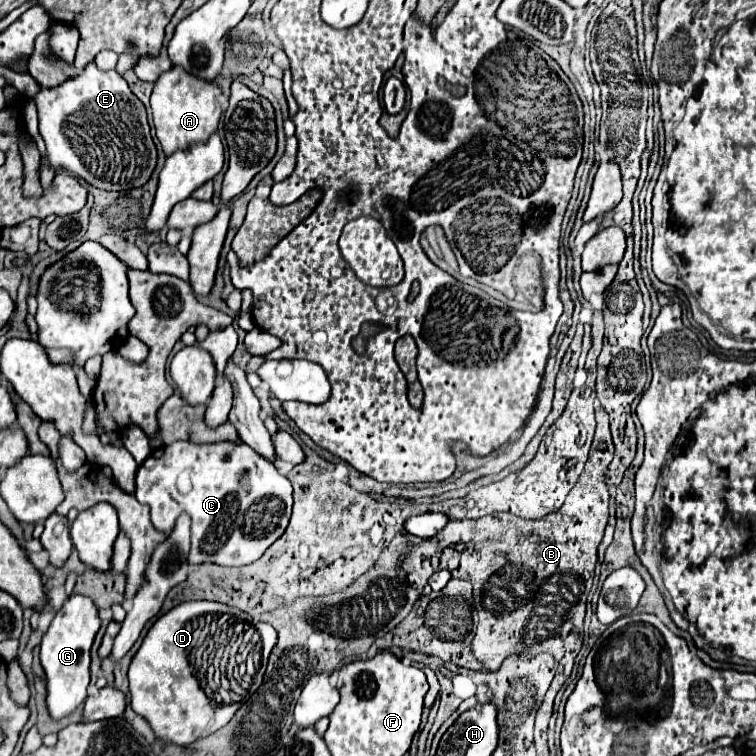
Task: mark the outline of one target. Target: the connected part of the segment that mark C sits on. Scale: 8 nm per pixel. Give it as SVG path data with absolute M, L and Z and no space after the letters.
M174 441L172 445L158 447L150 453L150 457L140 465L136 473L136 499L142 505L150 507L150 519L154 527L166 535L174 531L176 519L186 513L192 519L192 547L188 553L188 563L218 563L230 567L248 565L264 555L264 551L282 537L288 527L292 513L292 485L290 481L274 467L274 463L266 461L260 453L254 453L246 443L188 443Z

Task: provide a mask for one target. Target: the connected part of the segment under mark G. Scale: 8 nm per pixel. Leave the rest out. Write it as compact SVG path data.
M70 595L42 637L40 661L46 671L46 707L54 721L76 711L86 699L90 683L90 647L100 629L96 605L84 595Z

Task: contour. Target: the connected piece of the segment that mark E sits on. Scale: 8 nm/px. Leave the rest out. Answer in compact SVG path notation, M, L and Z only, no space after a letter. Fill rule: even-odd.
M92 61L76 77L68 77L58 87L42 89L34 99L46 145L42 159L54 171L68 171L106 191L130 191L150 179L158 155L150 137L146 107L134 97L120 73L102 71Z

